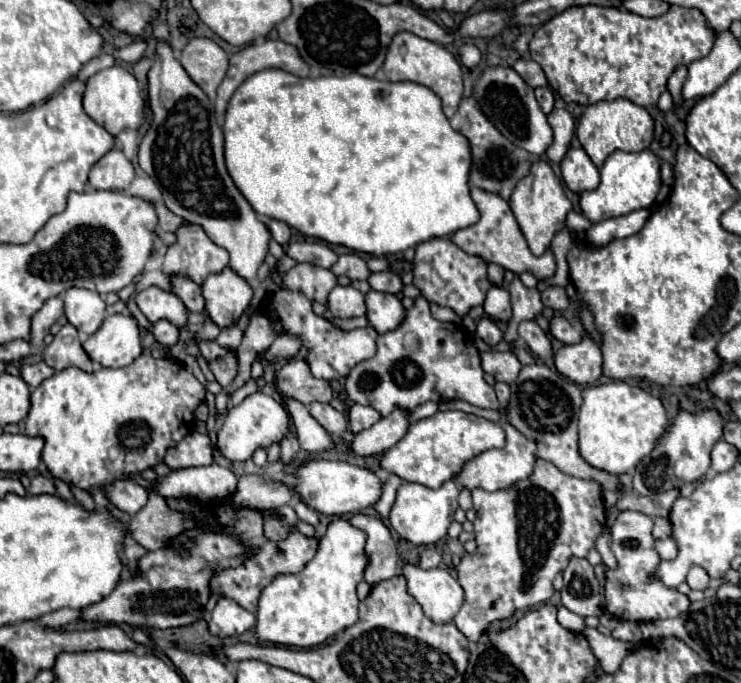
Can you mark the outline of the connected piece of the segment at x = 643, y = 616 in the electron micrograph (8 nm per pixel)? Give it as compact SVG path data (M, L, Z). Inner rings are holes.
M634 510L620 512L616 524L612 526L610 548L618 560L618 568L616 570L606 568L606 610L618 620L634 622L664 620L680 616L690 606L688 596L680 594L676 588L662 588L658 580L648 578L660 562L660 556L654 552L652 526L654 522L650 516ZM622 584L626 584L628 588L622 588Z

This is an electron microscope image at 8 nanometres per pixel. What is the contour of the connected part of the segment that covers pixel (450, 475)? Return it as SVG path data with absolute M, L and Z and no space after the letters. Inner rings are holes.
M436 412L430 418L424 418L412 424L406 436L382 454L382 468L390 474L400 476L408 482L418 482L428 488L440 488L444 482L454 480L464 464L484 450L504 448L506 434L498 422L490 422L486 418L466 414L466 412Z

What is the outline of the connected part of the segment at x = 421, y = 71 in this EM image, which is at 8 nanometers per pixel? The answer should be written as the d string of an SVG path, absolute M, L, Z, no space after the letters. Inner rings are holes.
M398 32L398 36L394 36L388 48L386 62L384 62L384 74L390 82L410 80L410 82L430 88L434 94L440 96L446 118L452 118L454 112L458 110L458 104L462 100L462 70L460 70L458 60L436 42L424 40L412 32Z

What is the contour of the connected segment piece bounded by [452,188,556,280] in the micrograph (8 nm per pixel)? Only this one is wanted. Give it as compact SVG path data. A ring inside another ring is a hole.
M472 188L472 200L476 204L476 208L480 210L480 220L474 226L468 226L464 230L458 230L452 240L454 244L458 244L466 254L472 256L480 256L486 262L494 262L506 270L512 270L514 274L522 274L522 272L530 272L534 274L538 280L546 280L550 276L554 276L556 272L556 260L552 250L546 250L542 256L534 256L526 244L526 238L508 206L508 202L492 192L486 192L482 188Z

